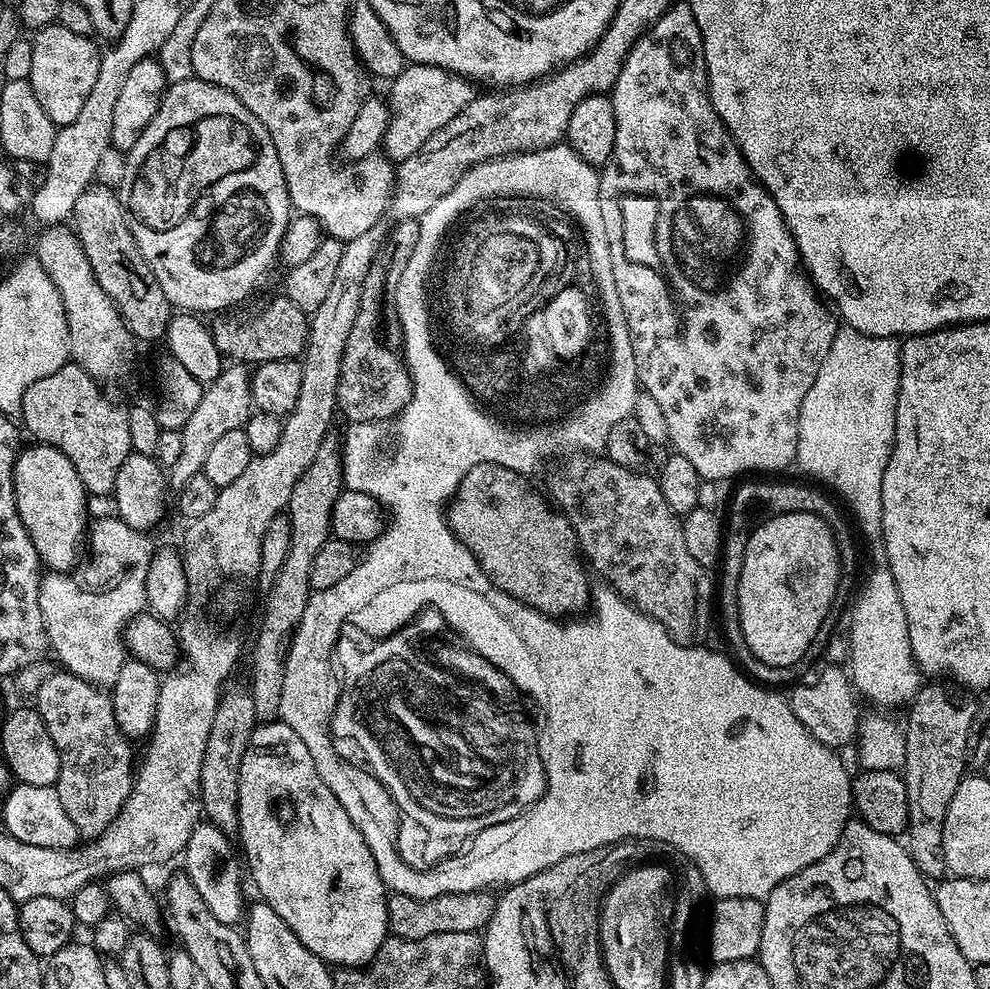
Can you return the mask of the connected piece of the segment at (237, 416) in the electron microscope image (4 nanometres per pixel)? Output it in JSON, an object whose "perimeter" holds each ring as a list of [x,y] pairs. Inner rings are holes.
{"perimeter":[[[236,362],[225,367],[213,384],[205,387],[202,400],[195,407],[190,420],[179,430],[182,438],[182,455],[170,470],[170,480],[173,485],[185,484],[194,474],[203,472],[206,454],[214,447],[214,442],[222,438],[229,430],[243,428],[244,424],[252,417],[252,377],[245,365]]]}

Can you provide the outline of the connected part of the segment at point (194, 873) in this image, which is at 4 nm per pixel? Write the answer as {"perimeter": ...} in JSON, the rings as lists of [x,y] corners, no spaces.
{"perimeter":[[[207,822],[197,824],[190,834],[188,845],[184,847],[183,860],[182,871],[194,882],[194,886],[198,886],[198,895],[202,897],[202,902],[206,902],[206,907],[209,908],[210,914],[214,914],[214,918],[225,922],[240,922],[245,919],[243,884],[244,880],[246,884],[246,876],[242,871],[242,860],[238,855],[237,845],[228,835],[213,824]]]}

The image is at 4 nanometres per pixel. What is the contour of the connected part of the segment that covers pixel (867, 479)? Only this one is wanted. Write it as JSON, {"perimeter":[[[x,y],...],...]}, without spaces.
{"perimeter":[[[841,327],[834,342],[830,342],[830,354],[826,354],[818,370],[818,378],[814,378],[814,386],[810,386],[810,394],[802,398],[802,410],[798,414],[798,450],[795,463],[798,468],[800,464],[806,475],[813,476],[808,478],[813,481],[821,480],[816,481],[821,485],[829,484],[824,486],[831,489],[846,505],[847,511],[858,525],[859,535],[863,539],[865,536],[870,543],[876,545],[884,539],[882,474],[886,474],[886,462],[890,462],[892,443],[896,441],[900,345],[901,341],[891,336],[867,336],[853,328]]]}

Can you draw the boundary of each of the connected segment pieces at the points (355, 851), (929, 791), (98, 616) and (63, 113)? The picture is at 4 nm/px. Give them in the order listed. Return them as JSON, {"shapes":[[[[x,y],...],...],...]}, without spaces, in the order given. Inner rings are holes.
{"shapes":[[[[268,722],[252,731],[252,744],[242,758],[238,806],[240,807],[238,844],[242,849],[247,871],[250,873],[251,883],[253,880],[257,890],[260,891],[259,899],[270,905],[274,914],[278,914],[278,918],[282,918],[282,922],[286,922],[286,926],[290,926],[290,930],[294,930],[294,934],[298,934],[298,942],[302,942],[302,946],[306,946],[306,950],[310,950],[310,954],[314,954],[325,964],[335,966],[337,969],[362,968],[372,961],[378,954],[382,942],[387,940],[390,935],[388,896],[382,878],[378,874],[374,854],[370,854],[370,846],[366,846],[358,826],[354,826],[354,822],[350,822],[350,814],[346,814],[346,810],[342,810],[342,802],[338,802],[338,798],[334,798],[334,794],[330,794],[330,786],[326,786],[326,782],[322,782],[322,778],[314,766],[314,758],[310,758],[310,750],[306,750],[302,738],[298,738],[298,734],[294,734],[294,730],[290,730],[290,726],[286,726],[283,722]]],[[[924,686],[916,693],[908,710],[908,720],[904,724],[906,762],[902,769],[908,799],[906,847],[921,874],[936,882],[948,872],[946,854],[942,850],[942,830],[950,798],[954,798],[954,790],[958,790],[966,775],[966,734],[974,708],[971,703],[963,704],[948,696],[944,688]]],[[[119,518],[97,519],[90,528],[90,539],[86,544],[86,563],[83,567],[73,572],[49,571],[40,581],[42,618],[46,622],[51,651],[54,656],[56,652],[57,658],[64,663],[61,665],[67,671],[96,685],[97,688],[108,690],[118,682],[118,674],[126,659],[124,627],[145,611],[146,576],[154,553],[152,538],[149,533],[126,526],[126,522]]],[[[59,22],[39,29],[30,41],[33,61],[28,80],[34,94],[38,94],[38,102],[42,102],[42,110],[57,126],[74,122],[89,97],[89,88],[97,81],[102,55],[101,49],[96,49],[97,41],[92,36],[74,34],[74,30],[66,30]]]]}

